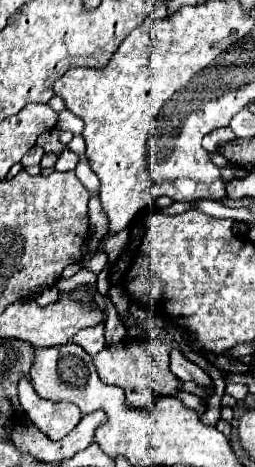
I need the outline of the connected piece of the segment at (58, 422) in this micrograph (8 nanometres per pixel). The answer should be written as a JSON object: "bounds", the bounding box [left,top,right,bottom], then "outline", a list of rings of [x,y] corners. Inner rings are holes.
{"bounds":[18,379,82,441],"outline":[[[20,379],[18,383],[18,397],[30,423],[36,425],[52,441],[60,441],[62,437],[66,437],[82,419],[76,405],[52,403],[48,399],[42,399],[26,379]]]}

